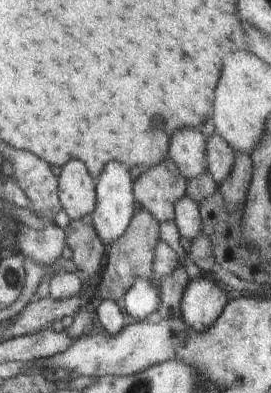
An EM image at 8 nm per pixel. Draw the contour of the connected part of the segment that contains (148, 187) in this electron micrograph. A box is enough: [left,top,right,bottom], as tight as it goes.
[133,157,187,223]

